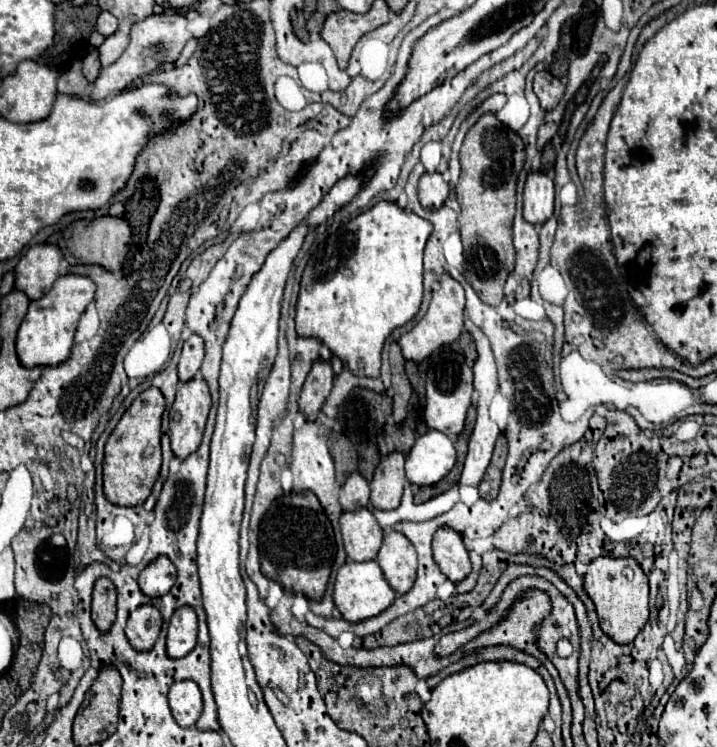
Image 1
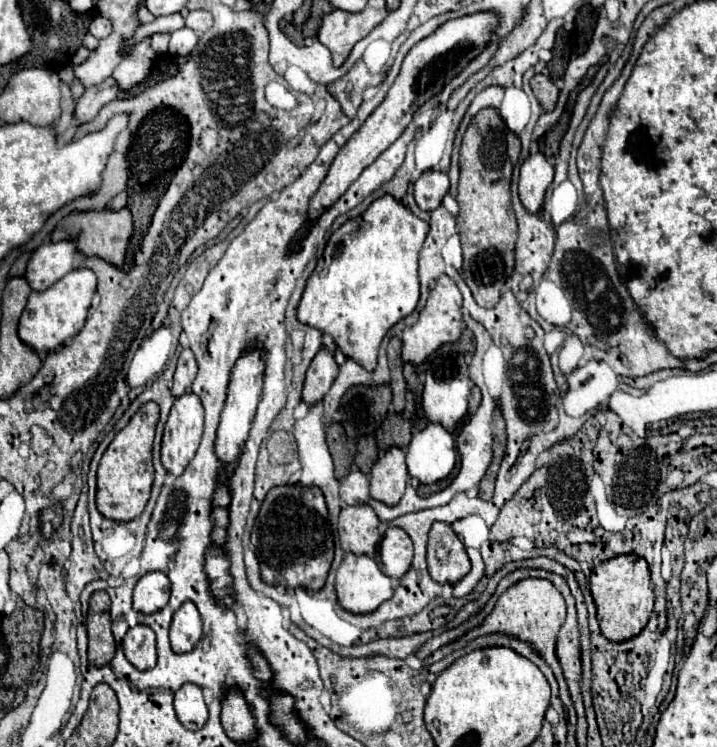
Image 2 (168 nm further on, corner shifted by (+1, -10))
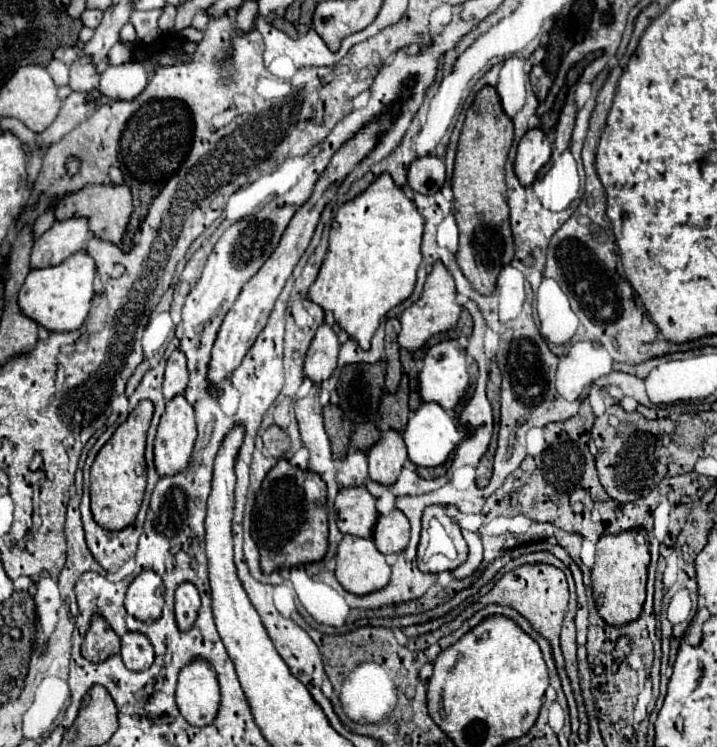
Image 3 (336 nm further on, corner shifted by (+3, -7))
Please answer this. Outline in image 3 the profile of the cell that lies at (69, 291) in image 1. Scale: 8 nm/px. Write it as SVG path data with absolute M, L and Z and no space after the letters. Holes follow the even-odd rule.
M83 251L73 253L57 267L31 271L19 293L19 309L25 317L43 325L51 333L75 331L83 325L89 313L93 297L93 277L95 277L95 263Z

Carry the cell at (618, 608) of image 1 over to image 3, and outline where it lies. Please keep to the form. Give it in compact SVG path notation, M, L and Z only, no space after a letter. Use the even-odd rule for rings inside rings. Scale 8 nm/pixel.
M635 531L619 533L613 537L601 537L597 543L595 565L591 569L593 597L597 611L605 623L613 627L623 627L639 619L645 603L645 585L647 585L647 567L649 567L649 545L639 545L635 541Z

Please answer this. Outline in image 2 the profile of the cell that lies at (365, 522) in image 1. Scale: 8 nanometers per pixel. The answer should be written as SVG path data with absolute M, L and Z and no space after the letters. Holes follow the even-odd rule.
M369 504L345 506L339 512L339 538L345 552L373 556L381 540L381 520Z

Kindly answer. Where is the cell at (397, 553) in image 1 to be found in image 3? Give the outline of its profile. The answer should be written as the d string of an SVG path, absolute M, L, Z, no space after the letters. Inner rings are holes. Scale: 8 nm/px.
M393 509L389 515L379 517L373 531L373 541L383 555L401 553L409 543L407 517L399 509Z

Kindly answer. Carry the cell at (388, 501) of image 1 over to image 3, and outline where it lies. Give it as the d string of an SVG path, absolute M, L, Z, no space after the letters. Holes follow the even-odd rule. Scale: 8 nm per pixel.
M387 431L369 453L369 477L381 485L393 485L407 461L407 449L403 437L397 431Z

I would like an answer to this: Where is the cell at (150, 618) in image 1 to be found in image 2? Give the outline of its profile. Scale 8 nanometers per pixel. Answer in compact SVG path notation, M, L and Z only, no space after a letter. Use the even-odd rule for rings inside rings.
M135 626L123 638L125 658L139 670L151 670L157 664L155 632L149 626Z

